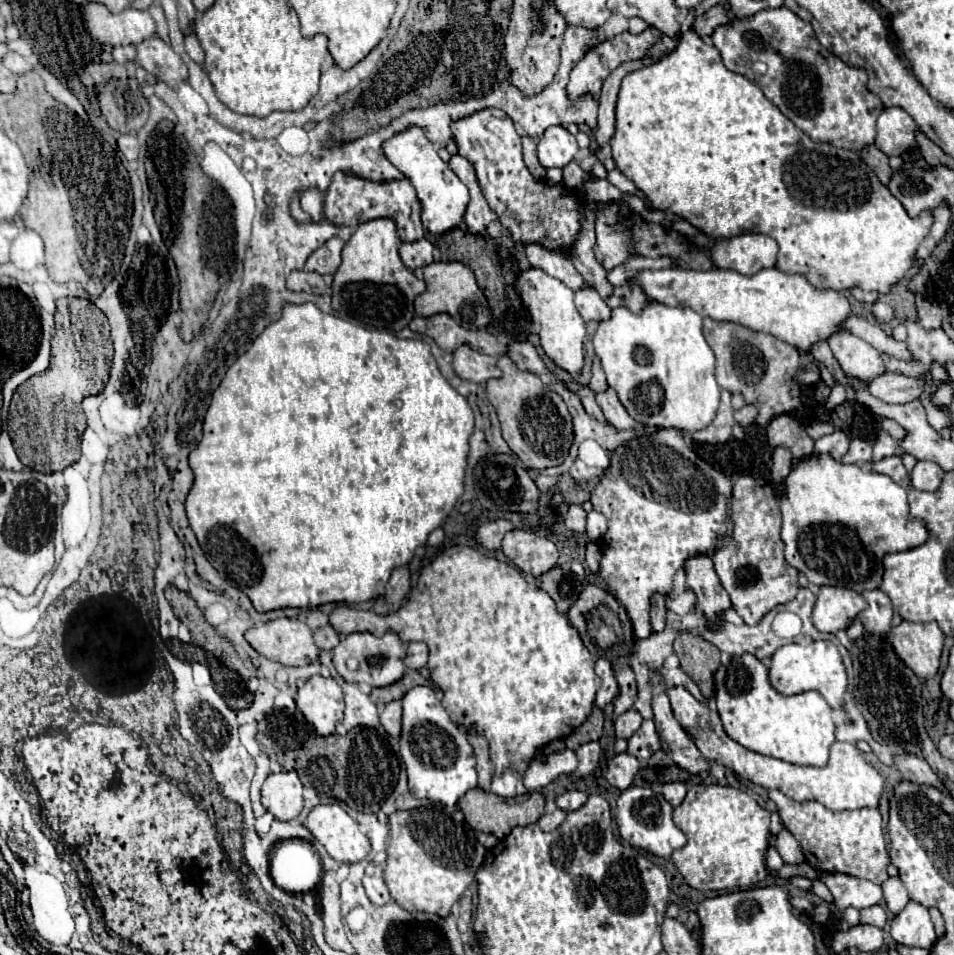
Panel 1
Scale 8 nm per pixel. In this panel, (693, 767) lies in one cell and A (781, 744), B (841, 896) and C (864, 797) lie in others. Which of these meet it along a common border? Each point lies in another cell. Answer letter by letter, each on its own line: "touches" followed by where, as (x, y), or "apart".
A: apart
B: apart
C: touches (685, 729)

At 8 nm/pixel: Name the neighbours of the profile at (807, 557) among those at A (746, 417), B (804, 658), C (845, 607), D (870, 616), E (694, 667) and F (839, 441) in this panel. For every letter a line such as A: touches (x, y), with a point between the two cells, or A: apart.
A: apart
B: apart
C: touches (839, 585)
D: touches (868, 589)
E: apart
F: touches (828, 453)

